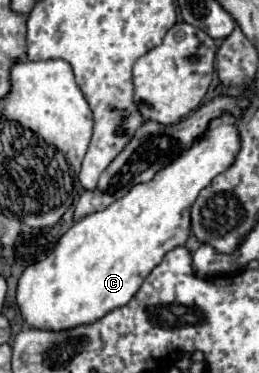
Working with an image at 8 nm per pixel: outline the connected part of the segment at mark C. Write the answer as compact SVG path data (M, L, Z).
M224 115L214 119L208 127L204 139L196 141L184 155L172 161L168 167L160 169L152 181L136 185L128 195L108 205L106 209L86 215L76 221L60 239L52 253L48 253L42 261L36 261L24 269L16 287L16 303L22 319L32 329L48 329L48 331L64 331L78 325L88 325L102 319L112 309L124 307L132 295L140 289L140 283L148 277L152 267L160 263L160 259L178 245L184 245L190 237L190 219L188 211L196 199L196 195L208 187L208 183L232 165L236 151L240 149L240 139L236 131L236 117Z

